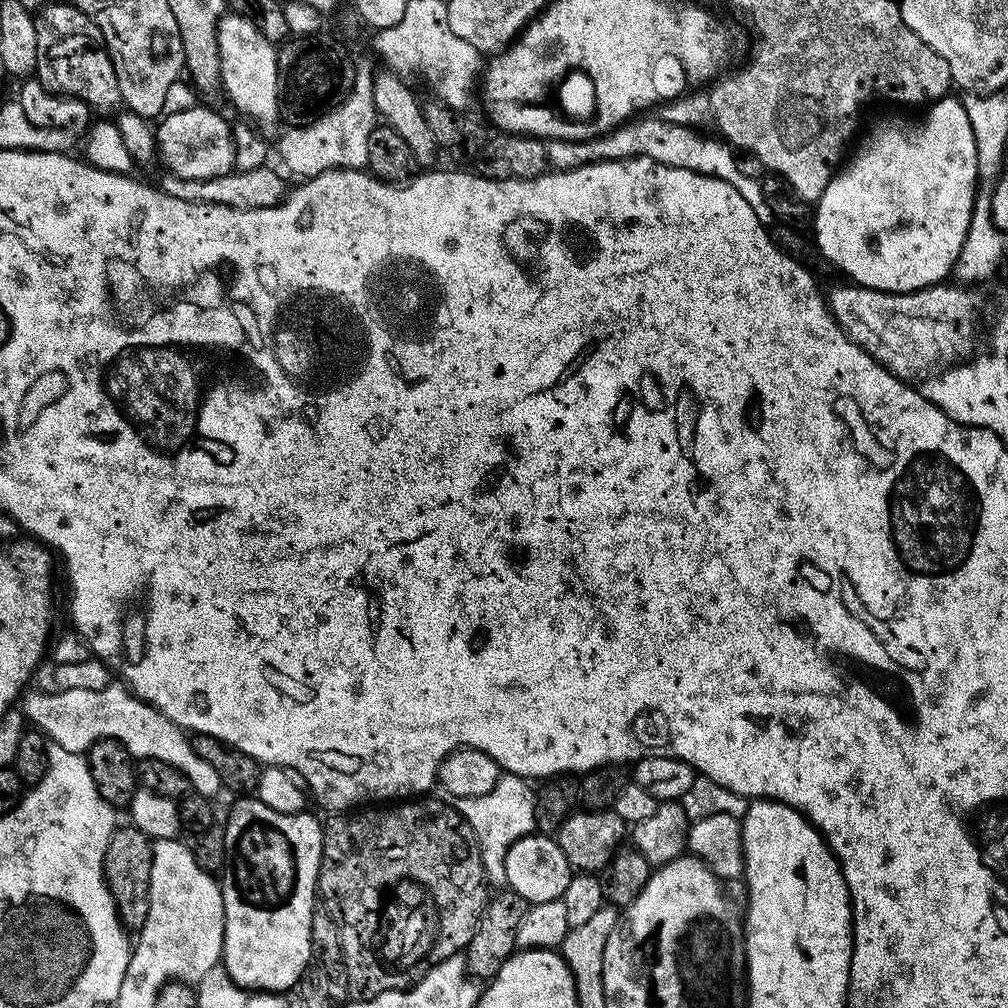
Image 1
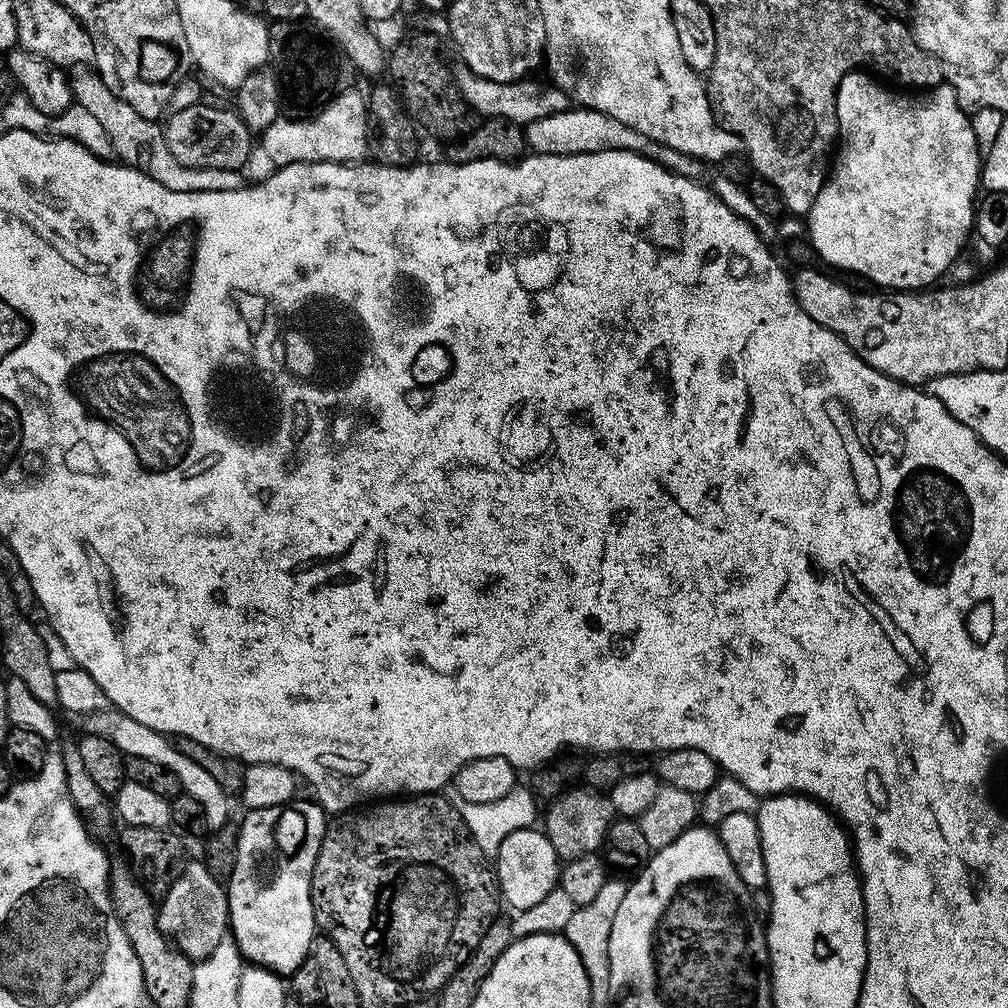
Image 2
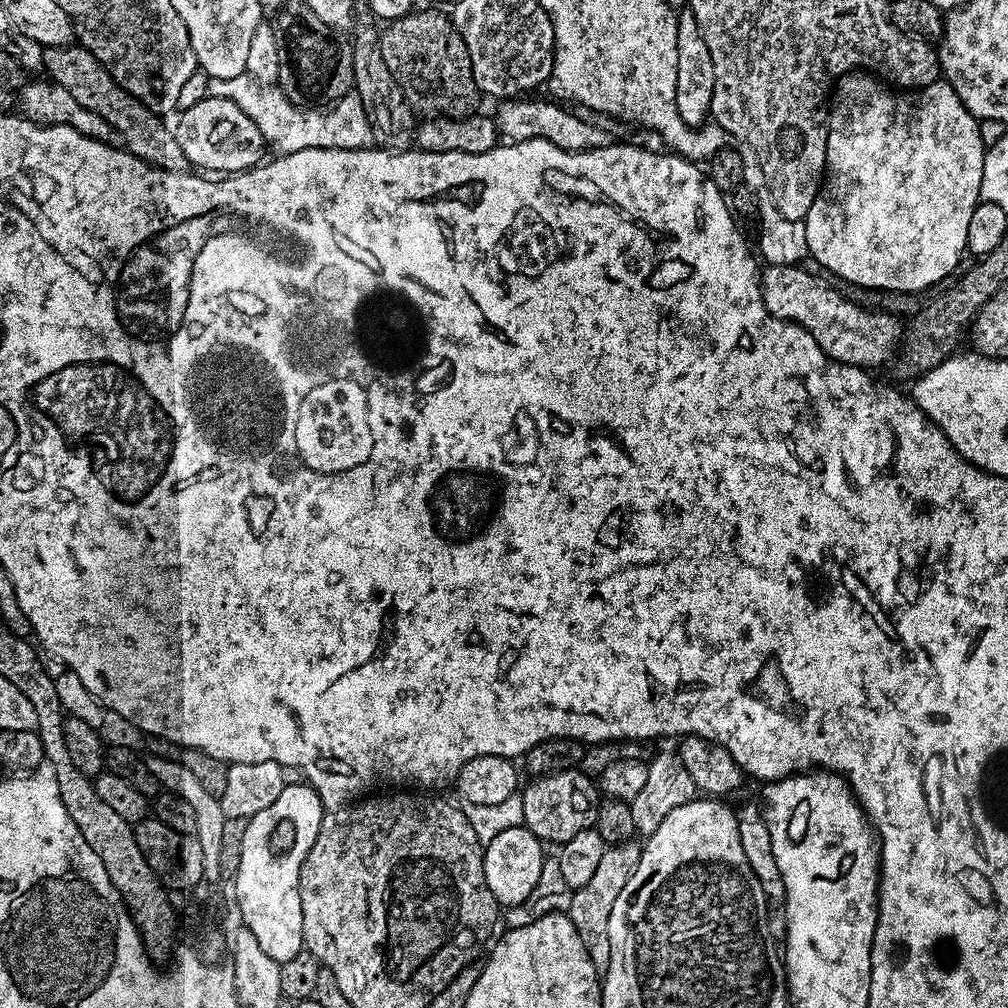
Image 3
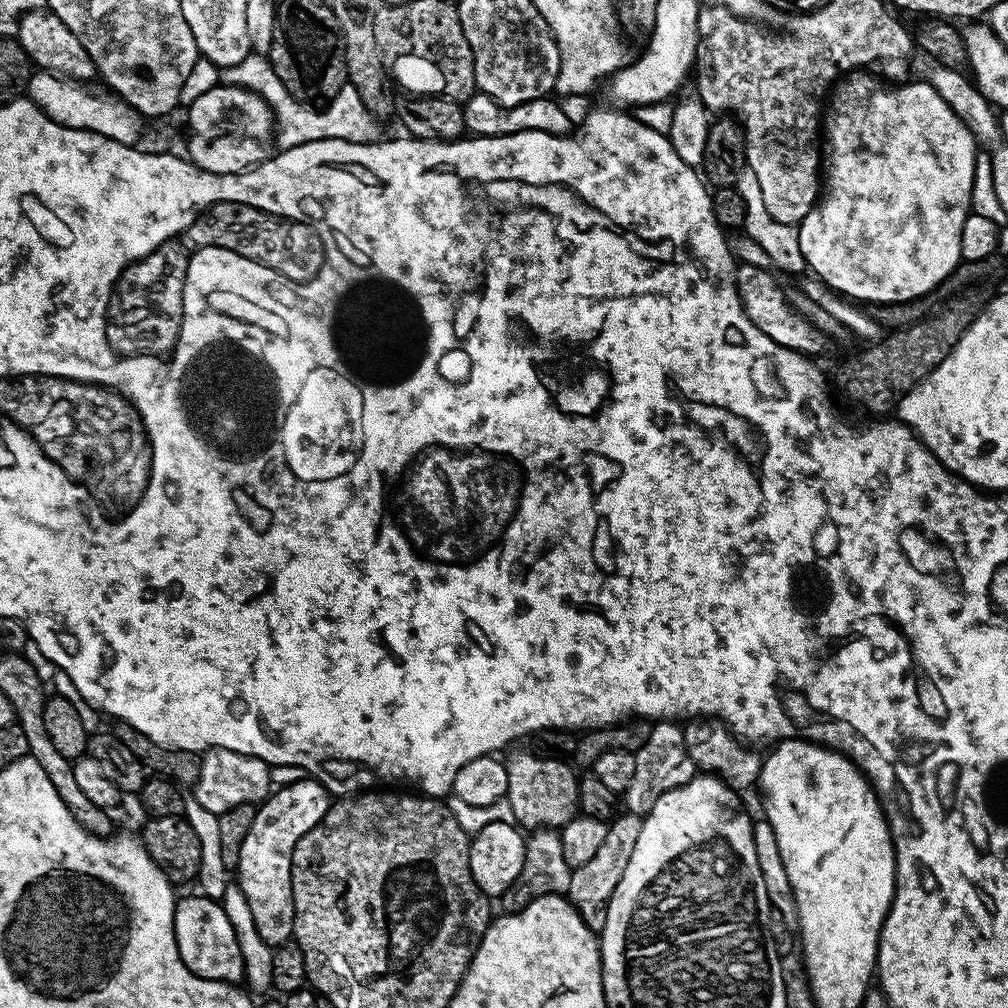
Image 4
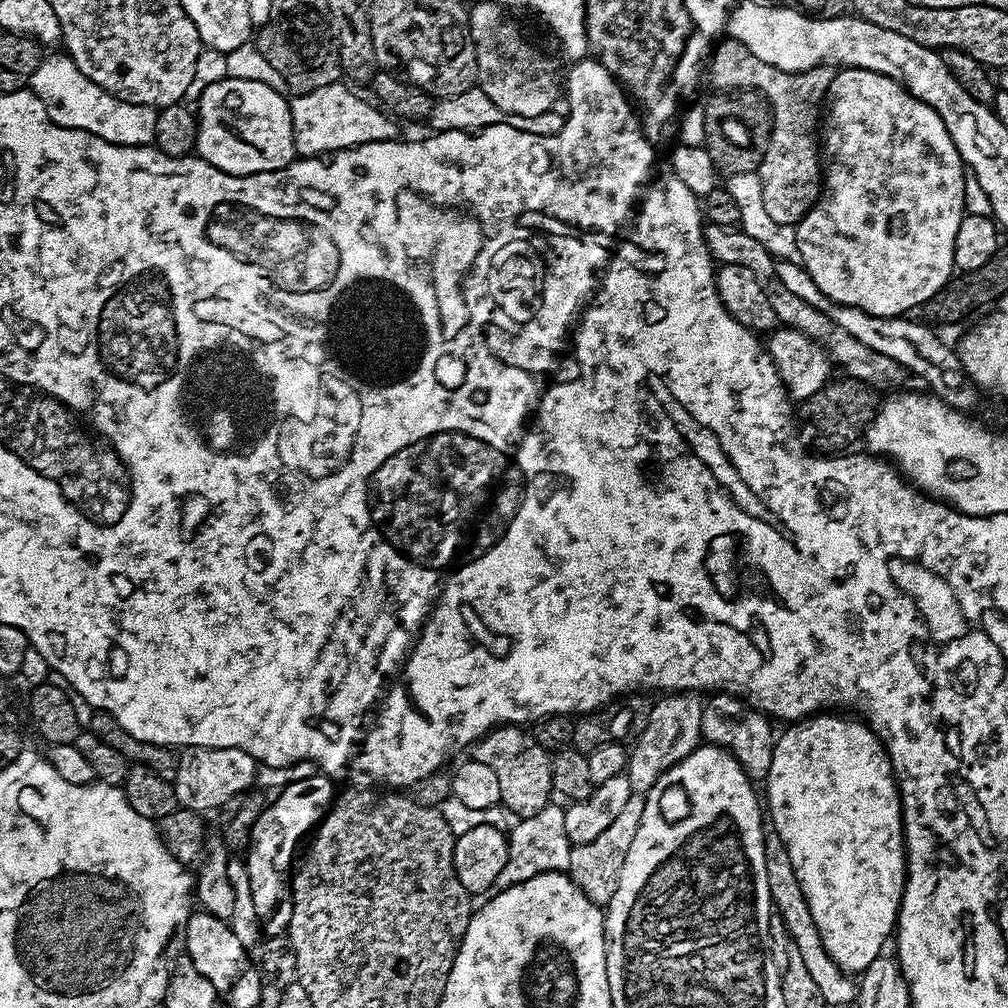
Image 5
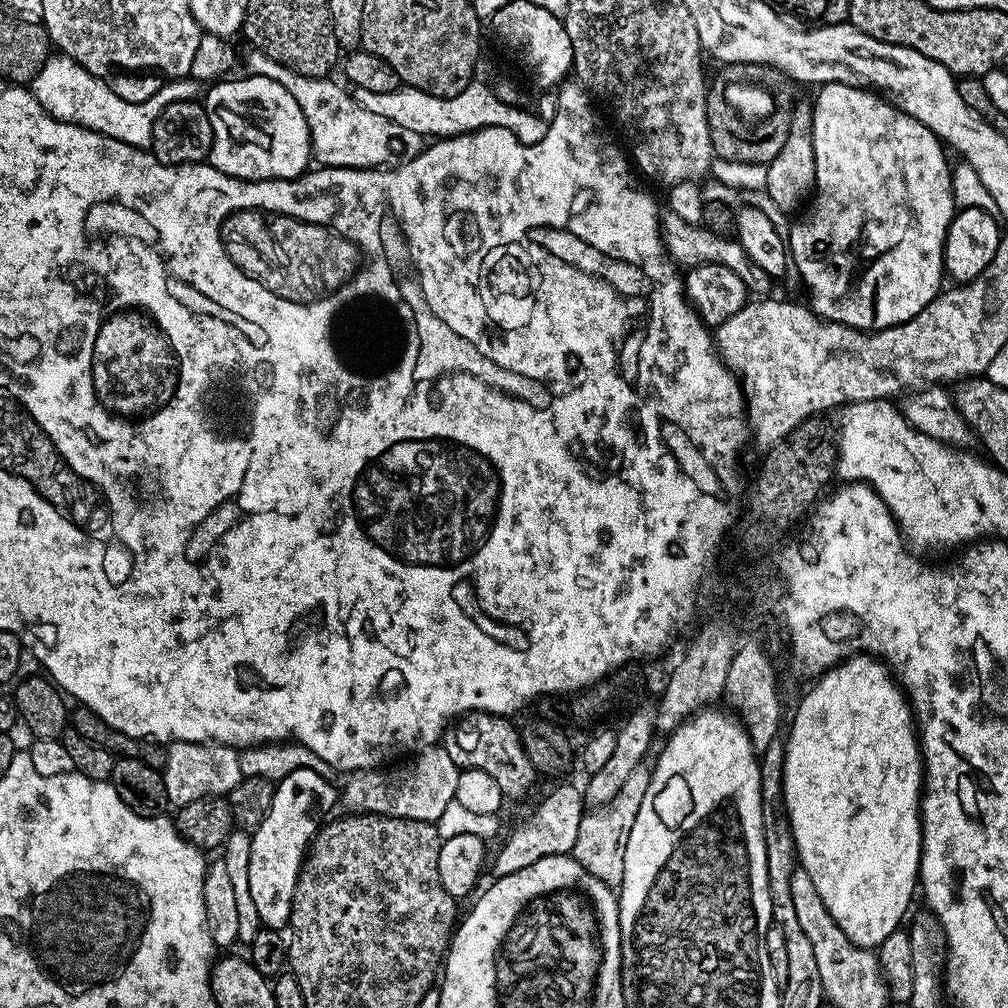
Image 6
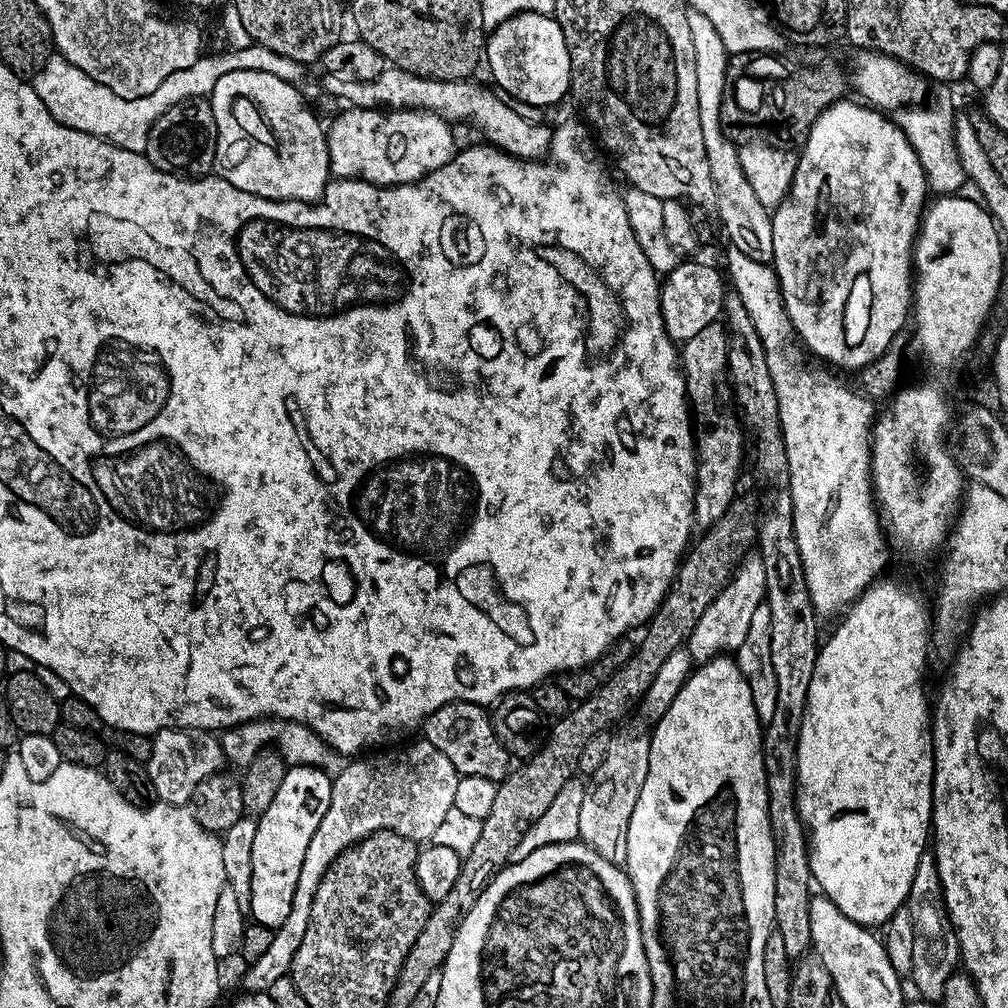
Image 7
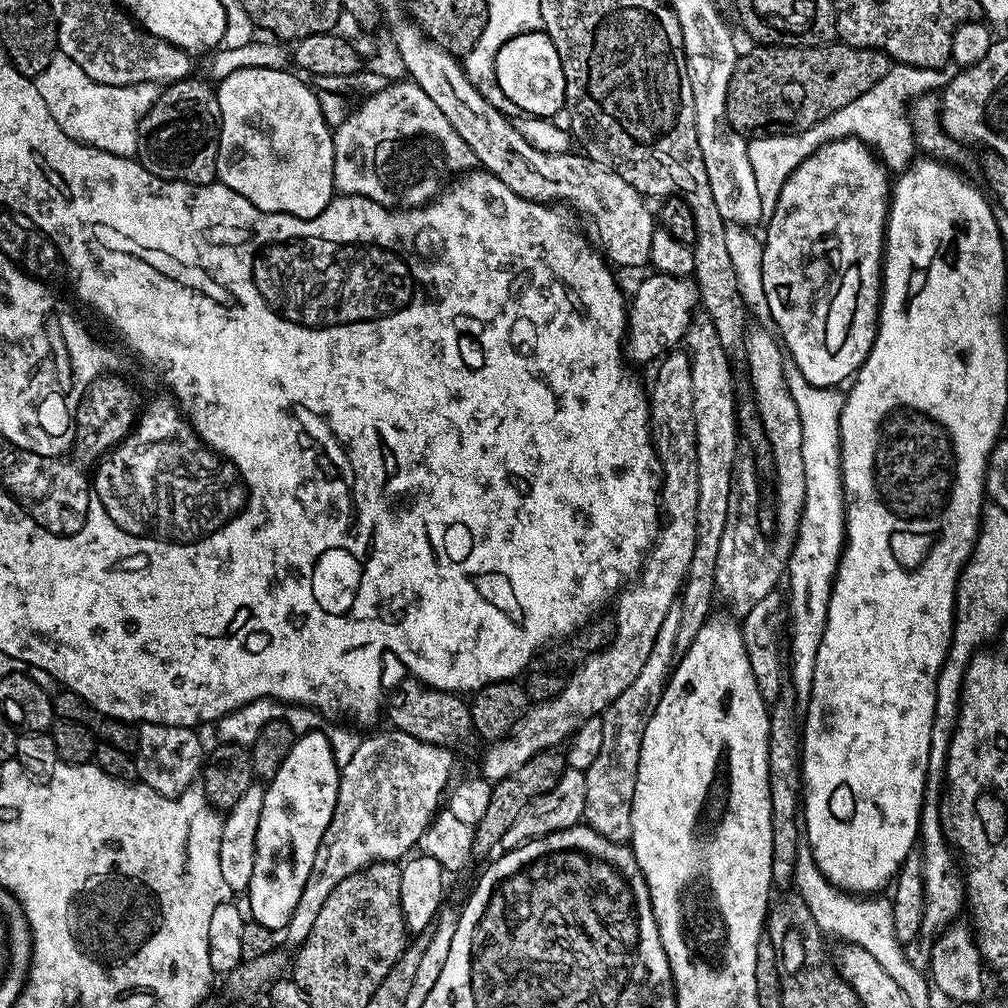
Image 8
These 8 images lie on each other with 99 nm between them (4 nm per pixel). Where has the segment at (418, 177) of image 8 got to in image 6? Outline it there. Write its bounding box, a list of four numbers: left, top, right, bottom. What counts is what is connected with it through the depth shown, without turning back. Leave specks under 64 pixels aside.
[247,50,425,169]

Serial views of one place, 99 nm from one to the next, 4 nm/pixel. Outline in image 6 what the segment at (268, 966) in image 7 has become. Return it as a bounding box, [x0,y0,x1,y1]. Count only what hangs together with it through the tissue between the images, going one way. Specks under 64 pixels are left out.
[342,746,462,822]

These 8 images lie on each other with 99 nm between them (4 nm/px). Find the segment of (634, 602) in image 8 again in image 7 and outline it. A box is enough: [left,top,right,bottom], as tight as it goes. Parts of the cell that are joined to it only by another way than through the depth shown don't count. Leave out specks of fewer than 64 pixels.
[678,321,746,530]

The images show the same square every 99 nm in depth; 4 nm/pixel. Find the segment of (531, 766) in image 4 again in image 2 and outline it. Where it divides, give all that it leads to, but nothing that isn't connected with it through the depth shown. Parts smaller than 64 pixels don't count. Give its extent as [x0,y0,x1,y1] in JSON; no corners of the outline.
[542,786,617,862]

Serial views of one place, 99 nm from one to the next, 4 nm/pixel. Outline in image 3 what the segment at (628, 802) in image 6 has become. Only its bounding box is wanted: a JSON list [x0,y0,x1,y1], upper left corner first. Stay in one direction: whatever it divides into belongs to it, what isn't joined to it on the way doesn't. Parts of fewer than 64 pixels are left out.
[566,839,641,974]

